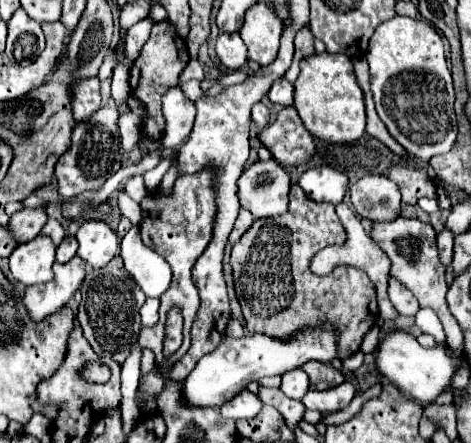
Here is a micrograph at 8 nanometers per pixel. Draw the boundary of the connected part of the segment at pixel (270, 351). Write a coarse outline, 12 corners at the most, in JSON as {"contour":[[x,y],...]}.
{"contour":[[332,325],[224,337],[182,381],[186,407],[220,409],[252,381],[332,361]]}

